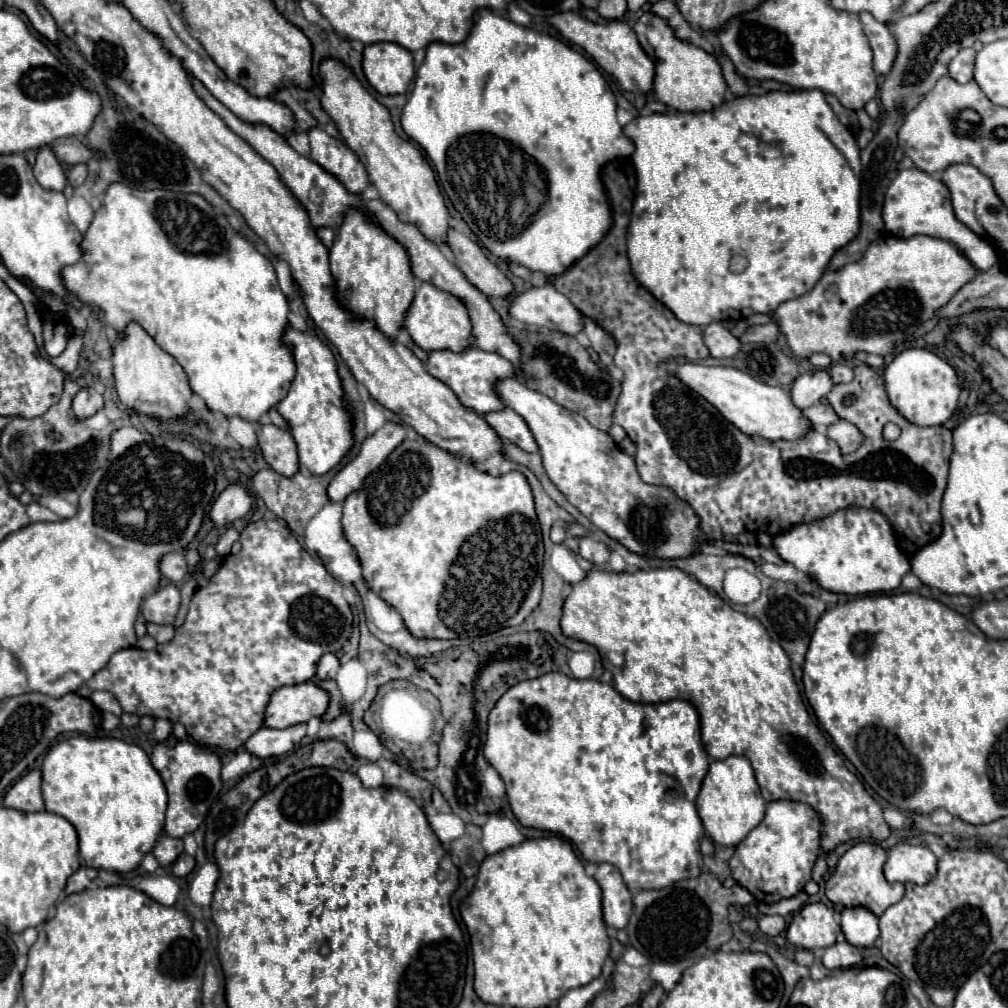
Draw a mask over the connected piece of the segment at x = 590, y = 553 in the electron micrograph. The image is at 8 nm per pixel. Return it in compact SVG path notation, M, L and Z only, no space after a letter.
M581 537L579 555L585 557L587 561L595 563L595 565L601 565L601 563L607 563L609 561L611 551L609 551L609 547L603 541L595 541L595 539L589 539L589 537Z

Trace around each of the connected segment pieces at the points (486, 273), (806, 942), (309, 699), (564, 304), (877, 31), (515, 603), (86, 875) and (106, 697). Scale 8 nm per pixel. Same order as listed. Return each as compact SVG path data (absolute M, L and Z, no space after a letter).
M451 229L449 247L451 247L451 251L455 255L455 263L459 265L463 275L481 293L485 293L487 297L509 297L513 293L513 283L493 261L487 259L483 249L475 241L471 241L469 237Z
M823 903L805 905L789 923L789 943L803 949L825 949L837 941L841 927L833 919L833 911Z
M309 683L281 687L273 693L267 711L265 711L265 727L285 729L289 725L307 723L313 717L323 717L329 709L329 693Z
M553 285L535 287L513 297L509 313L511 319L529 327L547 327L549 331L561 331L567 335L577 335L583 331L585 323L581 311Z
M861 11L859 13L859 21L863 25L863 31L869 39L871 51L873 51L873 69L877 75L887 75L891 65L893 65L893 57L897 53L893 35L889 31L889 27L881 21L877 21L871 13Z
M421 437L405 439L387 457L387 461L365 479L365 485L357 493L351 493L345 499L341 525L343 525L343 533L345 533L347 541L351 543L351 547L355 549L355 553L359 557L359 563L363 569L363 579L365 579L367 587L373 593L377 593L387 605L391 605L403 617L405 627L417 639L457 639L457 637L477 637L477 635L495 633L503 627L519 625L541 601L541 577L539 577L541 563L543 563L541 529L537 523L529 483L525 481L525 475L519 471L491 477L487 473L477 471L473 465L461 463L455 455L435 447L433 443L429 443Z
M79 867L79 869L69 877L67 887L65 887L65 895L85 891L95 877L97 877L97 871L95 871L93 867Z
M95 691L89 699L93 701L93 705L95 705L99 711L109 711L109 713L113 713L113 715L117 715L117 717L123 713L121 705L117 705L117 699L115 699L111 693Z

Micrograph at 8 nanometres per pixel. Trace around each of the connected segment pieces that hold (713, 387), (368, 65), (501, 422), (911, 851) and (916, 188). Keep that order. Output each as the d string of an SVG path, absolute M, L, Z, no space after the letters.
M697 363L677 365L675 375L701 397L705 397L711 405L715 405L723 413L723 417L745 435L755 435L769 441L797 441L811 431L811 421L801 413L799 407L795 407L789 391L779 385L773 387L755 381L747 373L733 367L705 367Z
M397 43L365 45L363 73L381 95L405 93L415 75L413 55Z
M505 407L505 409L499 409L499 411L485 413L483 419L499 433L499 437L515 441L525 451L539 451L527 423L513 409Z
M897 843L889 849L885 877L891 883L927 885L937 877L937 857L925 845Z
M917 167L901 171L895 177L895 181L887 187L885 203L883 203L883 221L885 221L885 229L895 237L929 235L959 245L965 257L971 259L973 265L981 271L991 269L999 261L997 249L989 241L981 239L979 235L975 235L971 229L967 229L963 223L955 219L949 199L949 189L939 179L933 179L931 175L927 175Z

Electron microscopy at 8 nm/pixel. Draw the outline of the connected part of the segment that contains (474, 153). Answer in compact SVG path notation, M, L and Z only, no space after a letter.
M477 9L473 15L473 27L469 37L463 43L457 45L447 45L447 43L431 43L427 45L425 61L417 69L417 79L413 83L413 91L409 101L403 107L401 113L401 125L403 131L419 143L419 147L425 149L429 159L435 165L435 171L441 179L441 185L455 205L455 209L461 213L465 223L471 227L471 231L481 239L481 243L497 257L515 261L519 265L525 265L527 269L533 271L543 271L543 273L563 273L567 267L573 265L573 261L581 259L593 245L597 245L605 233L609 231L611 225L611 209L609 203L605 201L605 191L601 189L601 177L599 169L617 157L629 157L635 151L635 145L629 137L623 135L621 125L617 123L617 101L609 85L605 83L603 75L599 69L579 51L569 47L567 43L545 35L537 33L531 27L523 27L513 23L501 13L495 13L491 9Z

